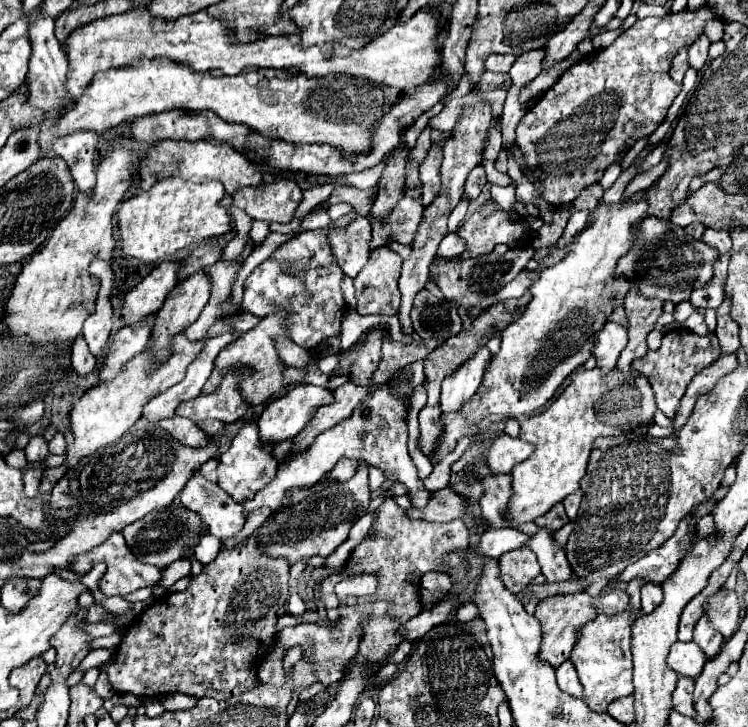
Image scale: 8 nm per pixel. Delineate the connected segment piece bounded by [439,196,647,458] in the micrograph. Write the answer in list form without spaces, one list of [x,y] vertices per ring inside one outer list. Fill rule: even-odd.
[[[623,196],[621,202],[617,202],[617,204],[605,204],[603,200],[599,200],[595,212],[589,214],[589,224],[569,240],[565,258],[559,260],[557,264],[545,268],[541,272],[539,282],[529,288],[533,300],[527,304],[525,314],[519,316],[513,324],[509,324],[501,332],[501,350],[493,356],[491,366],[489,366],[487,374],[483,376],[483,382],[481,382],[475,398],[471,398],[471,406],[467,406],[467,410],[459,410],[455,414],[441,414],[443,428],[447,430],[447,450],[443,450],[443,454],[439,454],[439,458],[443,458],[447,452],[451,452],[455,448],[455,442],[465,434],[481,434],[489,424],[493,424],[497,420],[517,418],[517,416],[537,412],[551,400],[551,396],[561,386],[561,382],[575,368],[579,368],[583,362],[587,362],[593,356],[595,336],[599,334],[599,330],[603,330],[603,326],[609,320],[609,316],[613,314],[613,310],[617,306],[623,306],[625,294],[633,286],[633,282],[629,278],[625,278],[625,276],[615,278],[613,272],[615,272],[617,260],[621,256],[625,256],[631,250],[633,242],[637,240],[637,226],[645,218],[645,212],[647,212],[645,198],[635,200],[635,196]]]

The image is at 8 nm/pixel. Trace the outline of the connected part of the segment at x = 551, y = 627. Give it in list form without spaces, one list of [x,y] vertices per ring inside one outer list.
[[[605,590],[599,596],[589,596],[587,592],[581,594],[565,594],[565,596],[551,596],[539,602],[541,606],[535,608],[535,618],[541,622],[541,632],[543,632],[543,642],[539,650],[539,658],[545,662],[551,662],[551,666],[559,666],[559,662],[567,660],[567,654],[571,652],[571,646],[575,644],[573,632],[583,626],[583,622],[595,618],[597,614],[607,614],[607,616],[617,616],[629,610],[629,594],[625,590]]]

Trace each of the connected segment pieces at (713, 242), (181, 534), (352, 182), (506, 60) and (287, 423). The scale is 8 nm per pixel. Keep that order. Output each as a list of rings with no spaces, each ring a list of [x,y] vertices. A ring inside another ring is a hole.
[[[707,228],[701,236],[701,242],[707,244],[707,246],[713,246],[719,254],[727,254],[731,250],[731,238],[727,234],[727,230],[713,230],[713,228]]]
[[[171,504],[161,512],[151,512],[145,518],[129,524],[123,528],[121,532],[125,536],[125,542],[129,544],[133,556],[137,556],[139,562],[143,564],[153,564],[157,566],[161,572],[175,560],[183,558],[187,554],[187,550],[203,536],[209,536],[209,528],[203,524],[201,516],[195,514],[193,510],[185,508],[185,506],[177,506]]]
[[[383,159],[376,166],[365,169],[362,172],[351,173],[341,176],[341,181],[347,185],[357,187],[359,189],[369,189],[377,186],[382,171],[387,165],[387,161]]]
[[[492,54],[486,59],[485,68],[494,73],[507,73],[515,59],[516,57],[511,54]]]
[[[297,384],[281,398],[267,404],[259,416],[259,434],[263,442],[279,442],[297,436],[313,418],[315,410],[331,404],[333,394],[313,384]]]

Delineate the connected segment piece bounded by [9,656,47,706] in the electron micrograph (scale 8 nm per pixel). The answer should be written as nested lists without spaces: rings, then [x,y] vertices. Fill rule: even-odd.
[[[39,656],[39,658],[31,658],[31,662],[25,662],[23,666],[15,668],[9,676],[9,682],[11,686],[15,686],[19,692],[21,692],[21,698],[23,698],[23,704],[29,706],[33,694],[35,694],[35,688],[41,680],[41,676],[47,672],[47,662]]]

